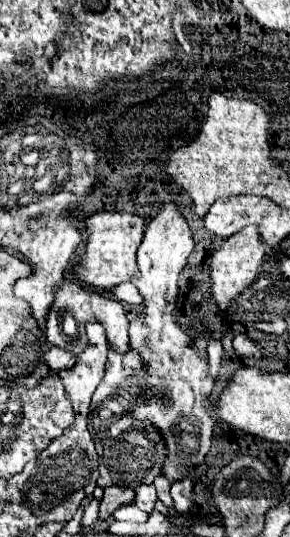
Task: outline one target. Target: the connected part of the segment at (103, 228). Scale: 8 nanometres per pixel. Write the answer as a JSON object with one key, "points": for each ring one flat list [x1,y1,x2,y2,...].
{"points":[[97,211,85,219,85,231,87,231,85,253,79,257,79,265,73,269,73,275,79,281,109,291,115,285,135,277,137,273,135,253,145,233,145,225,141,217,131,213,117,213,117,211]]}

